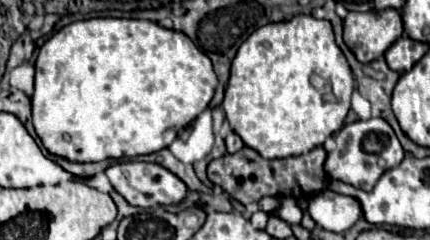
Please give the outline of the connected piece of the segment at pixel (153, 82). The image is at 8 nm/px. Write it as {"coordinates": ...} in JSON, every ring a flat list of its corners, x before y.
{"coordinates":[[95,17,95,19,83,19,69,23,61,31,57,31,51,39,43,43,39,49,37,61,35,61,35,93,31,97,33,101,33,127,43,143,43,147,51,155,65,157,69,161,103,161,103,159,121,159,125,157,139,157,147,153,155,153,159,149,165,149,171,145,171,141,177,137,177,131,191,123,199,113,203,113,215,93,217,77,213,73,211,59,195,47,195,43,181,31,159,27,153,21,147,19,115,19,115,17]]}

